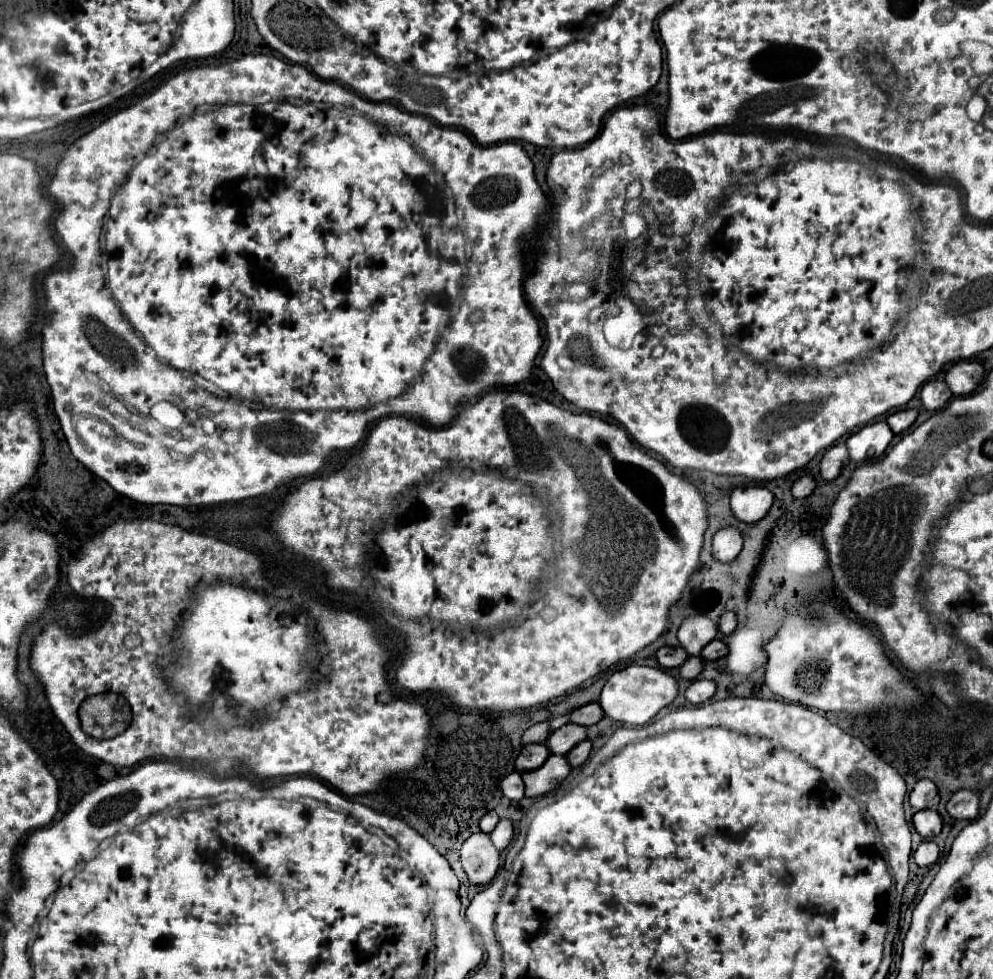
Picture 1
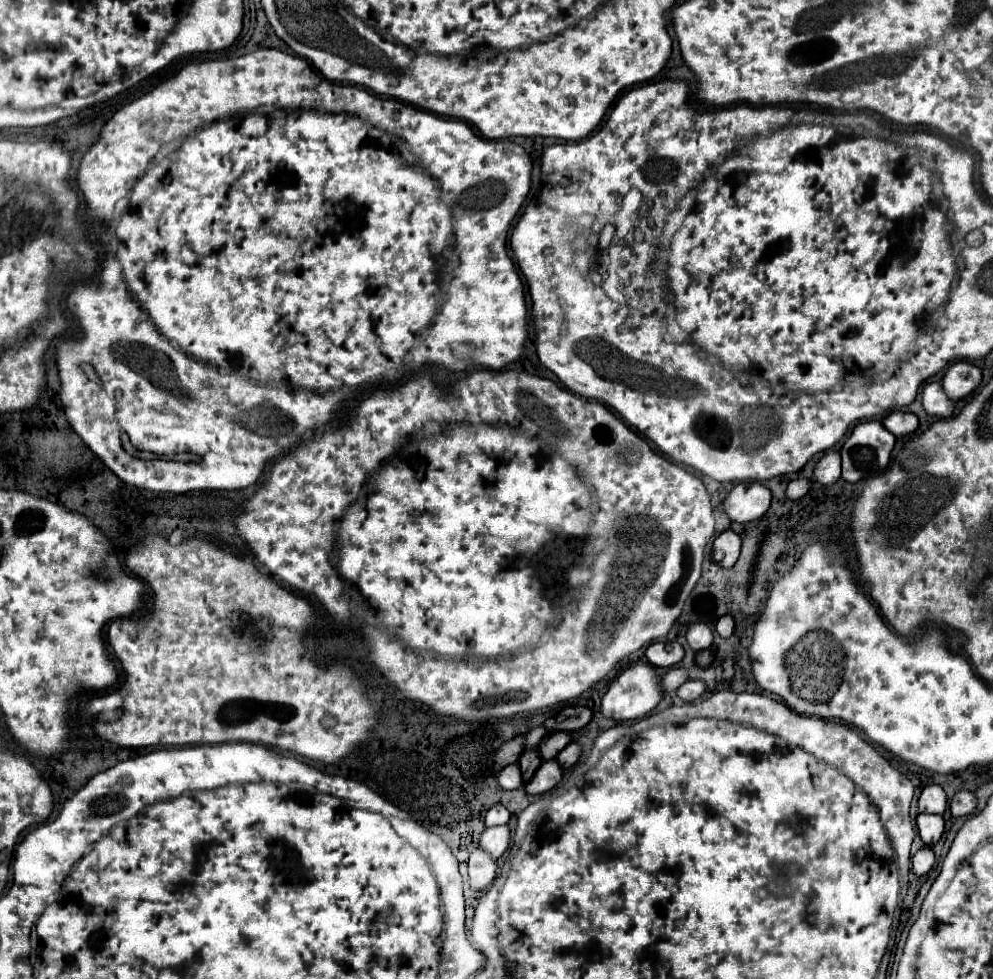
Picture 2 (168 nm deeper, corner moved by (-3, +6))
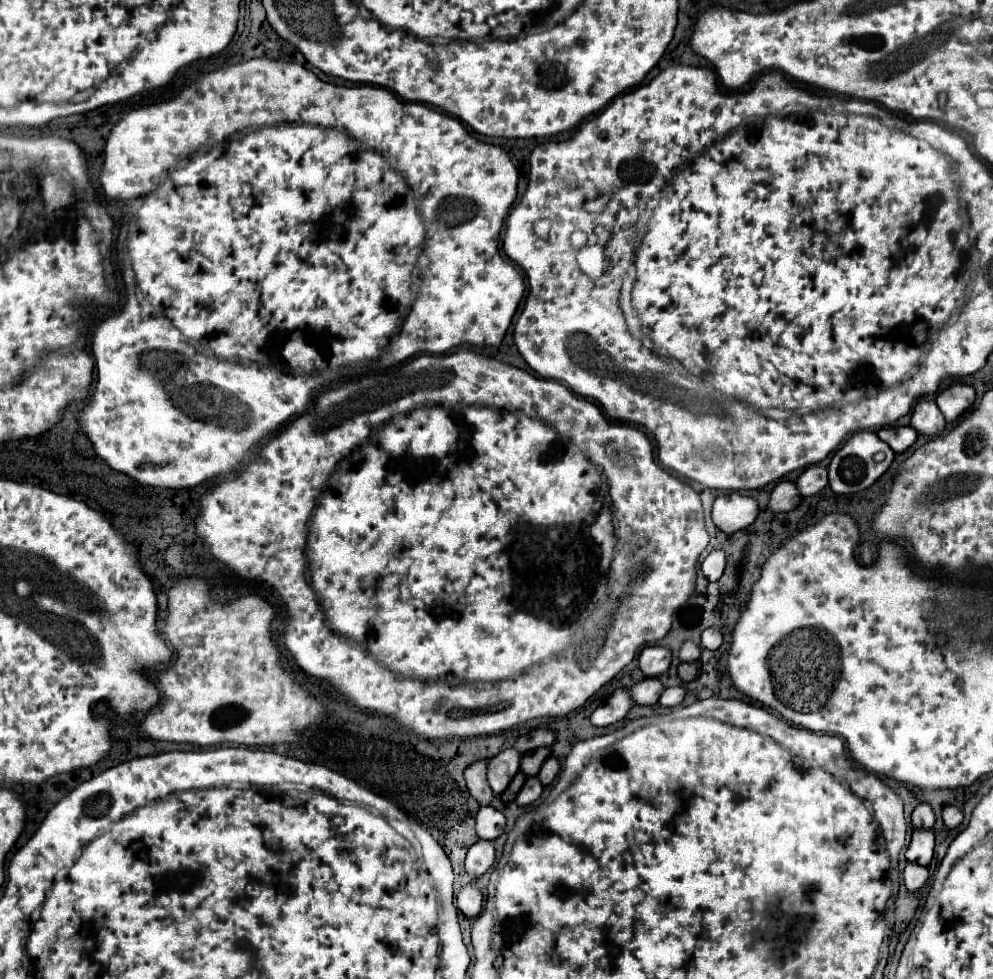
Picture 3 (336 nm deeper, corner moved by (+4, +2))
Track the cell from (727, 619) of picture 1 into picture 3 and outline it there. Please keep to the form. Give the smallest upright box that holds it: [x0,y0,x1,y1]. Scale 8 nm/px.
[700,629,722,651]

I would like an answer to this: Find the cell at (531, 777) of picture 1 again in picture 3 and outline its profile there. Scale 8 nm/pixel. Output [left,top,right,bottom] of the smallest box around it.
[516,777,542,807]

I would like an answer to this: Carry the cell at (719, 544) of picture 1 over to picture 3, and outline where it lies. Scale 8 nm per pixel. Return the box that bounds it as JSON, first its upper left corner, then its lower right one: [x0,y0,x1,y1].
[702,551,726,581]

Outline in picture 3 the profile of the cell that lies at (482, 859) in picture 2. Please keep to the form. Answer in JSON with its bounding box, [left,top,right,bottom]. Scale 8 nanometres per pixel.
[456,883,482,919]

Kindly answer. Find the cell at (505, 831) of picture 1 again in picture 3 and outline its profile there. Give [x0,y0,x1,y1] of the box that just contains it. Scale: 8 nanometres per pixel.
[466,841,494,881]

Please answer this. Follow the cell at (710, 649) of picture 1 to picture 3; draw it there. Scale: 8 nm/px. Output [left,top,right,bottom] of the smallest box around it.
[678,661,700,683]

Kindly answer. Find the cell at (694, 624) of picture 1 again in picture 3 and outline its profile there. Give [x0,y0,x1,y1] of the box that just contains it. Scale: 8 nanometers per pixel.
[680,641,700,663]

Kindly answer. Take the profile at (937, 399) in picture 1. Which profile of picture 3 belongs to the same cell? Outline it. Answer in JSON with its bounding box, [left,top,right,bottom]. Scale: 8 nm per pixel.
[910,399,946,437]

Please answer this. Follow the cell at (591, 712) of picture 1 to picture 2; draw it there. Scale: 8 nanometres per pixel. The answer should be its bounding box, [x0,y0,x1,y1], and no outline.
[545,705,593,731]

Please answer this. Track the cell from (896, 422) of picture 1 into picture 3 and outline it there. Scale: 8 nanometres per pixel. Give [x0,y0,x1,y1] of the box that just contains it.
[876,427,918,453]

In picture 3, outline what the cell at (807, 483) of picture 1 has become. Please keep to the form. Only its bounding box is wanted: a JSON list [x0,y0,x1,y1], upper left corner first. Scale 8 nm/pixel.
[768,481,802,513]

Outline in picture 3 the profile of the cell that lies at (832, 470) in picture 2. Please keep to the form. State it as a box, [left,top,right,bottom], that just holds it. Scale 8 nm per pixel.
[796,465,828,497]

